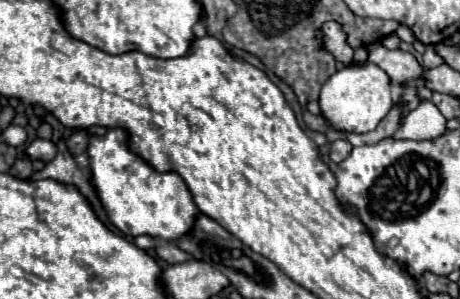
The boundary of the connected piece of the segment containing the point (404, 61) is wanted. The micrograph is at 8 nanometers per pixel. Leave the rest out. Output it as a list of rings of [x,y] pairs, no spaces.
[[[380,43],[370,45],[368,49],[370,49],[368,61],[376,63],[380,69],[384,69],[394,85],[404,85],[406,81],[422,75],[422,67],[416,63],[416,59],[402,49],[388,51]]]

